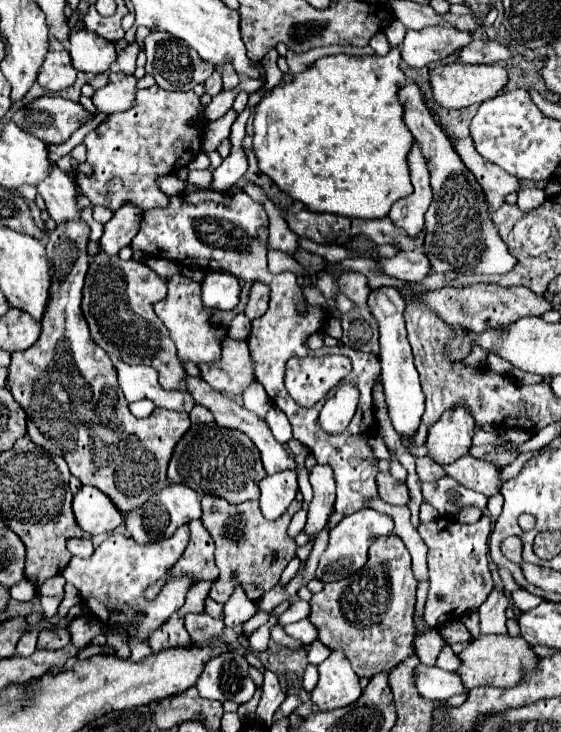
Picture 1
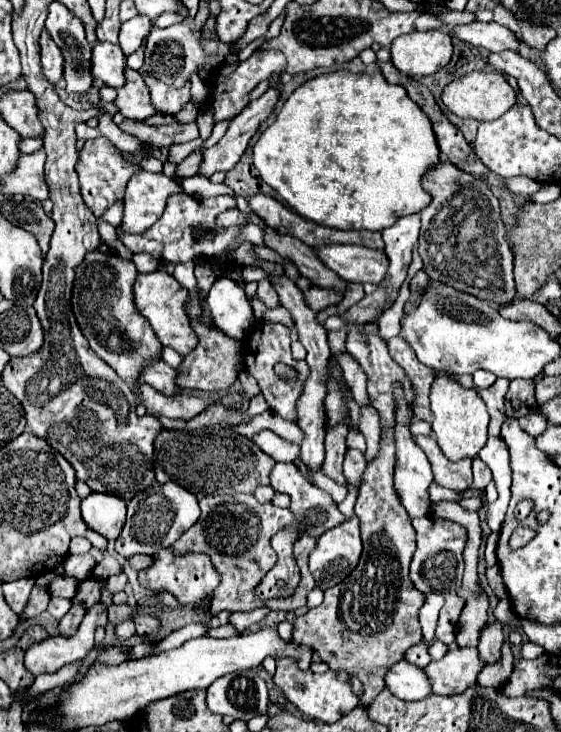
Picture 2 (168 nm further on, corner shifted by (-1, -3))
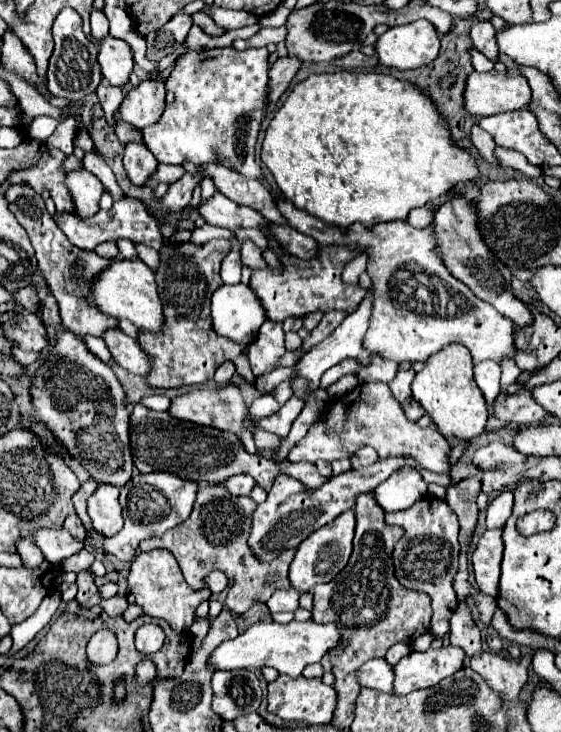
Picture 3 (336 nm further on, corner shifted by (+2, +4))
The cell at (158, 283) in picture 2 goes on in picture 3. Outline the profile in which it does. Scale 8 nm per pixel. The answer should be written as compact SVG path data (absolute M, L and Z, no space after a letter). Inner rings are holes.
M113 258L113 262L95 276L91 292L87 294L87 302L103 314L109 314L113 318L127 318L137 328L155 332L163 324L163 310L161 310L161 298L155 288L155 278L151 276L151 272L153 270L147 268L141 260Z

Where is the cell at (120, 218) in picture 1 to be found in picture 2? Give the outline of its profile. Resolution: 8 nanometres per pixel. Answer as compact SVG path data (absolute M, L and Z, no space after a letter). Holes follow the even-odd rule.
M140 171L130 179L124 195L124 215L120 229L128 235L140 235L150 229L166 207L166 199L180 193L182 187L176 185L166 175L154 175Z

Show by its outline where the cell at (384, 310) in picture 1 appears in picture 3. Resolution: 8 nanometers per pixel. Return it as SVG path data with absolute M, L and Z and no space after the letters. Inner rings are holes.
M403 468L395 472L395 476L389 476L385 482L381 482L375 490L373 496L377 504L389 514L389 512L399 512L415 504L427 494L427 484L423 482L421 474L413 468Z

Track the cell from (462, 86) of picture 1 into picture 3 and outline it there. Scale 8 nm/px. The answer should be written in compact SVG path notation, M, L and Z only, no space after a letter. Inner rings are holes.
M519 70L473 72L467 78L465 110L483 118L521 110L531 102L531 88Z

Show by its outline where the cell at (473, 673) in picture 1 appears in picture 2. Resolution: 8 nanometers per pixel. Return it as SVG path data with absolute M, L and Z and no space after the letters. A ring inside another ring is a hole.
M470 647L448 651L440 661L426 665L424 671L430 675L436 695L460 695L476 685L476 677L484 667L486 663L480 659L478 649Z

